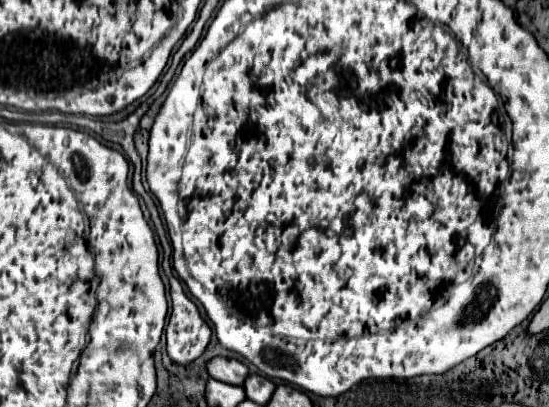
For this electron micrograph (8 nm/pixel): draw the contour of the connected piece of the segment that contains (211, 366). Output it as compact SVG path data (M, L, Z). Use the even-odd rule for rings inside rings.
M222 356L210 358L206 364L206 370L214 380L220 380L226 384L236 384L236 386L240 386L244 382L244 378L250 374L250 370L242 362L238 362L234 358L222 358Z

